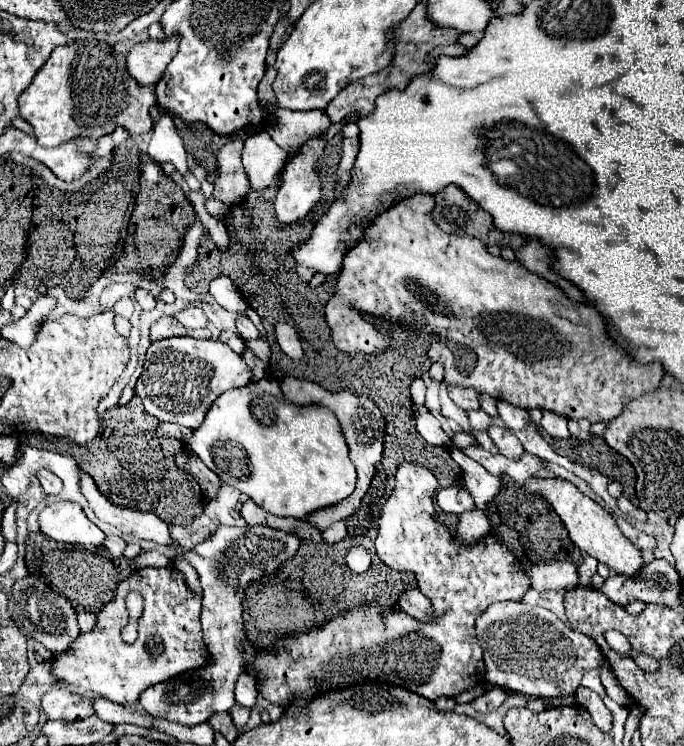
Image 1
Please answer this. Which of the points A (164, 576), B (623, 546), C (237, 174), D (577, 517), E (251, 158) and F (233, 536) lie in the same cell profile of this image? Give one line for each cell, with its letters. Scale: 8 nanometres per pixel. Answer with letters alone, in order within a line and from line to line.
A
B D
C
E
F

